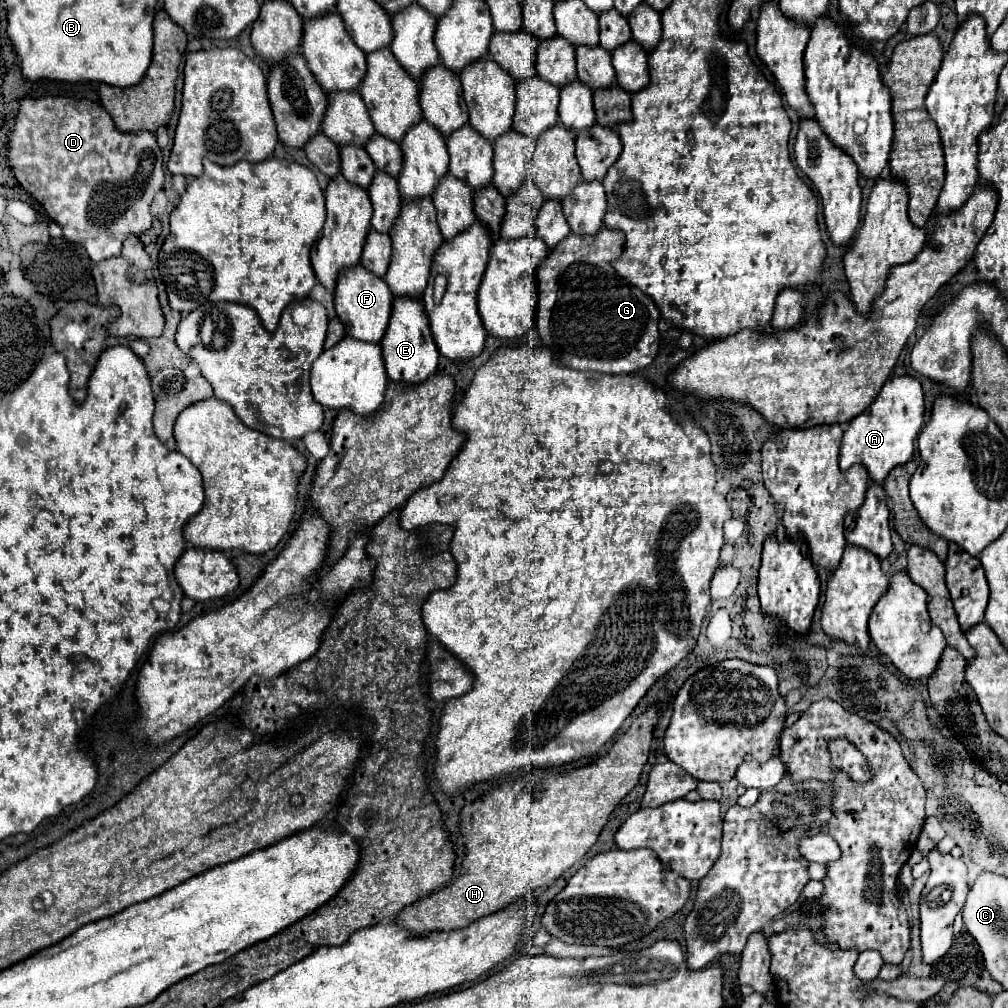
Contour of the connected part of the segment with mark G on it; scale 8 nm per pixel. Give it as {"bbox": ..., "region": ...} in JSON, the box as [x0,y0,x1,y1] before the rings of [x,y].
{"bbox":[537,226,657,374],"region":[[[605,226],[597,236],[573,236],[571,232],[549,250],[545,264],[537,268],[537,328],[543,344],[551,348],[563,364],[569,364],[569,368],[631,374],[649,366],[657,356],[657,306],[611,266],[611,262],[621,256],[623,240],[623,232]]]}

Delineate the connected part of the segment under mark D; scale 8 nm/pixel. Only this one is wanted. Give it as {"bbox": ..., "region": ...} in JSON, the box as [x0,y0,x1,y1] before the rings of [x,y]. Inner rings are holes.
{"bbox":[5,96,165,262],"region":[[[53,96],[53,98],[25,98],[21,100],[21,108],[19,108],[19,114],[17,114],[17,122],[9,134],[9,146],[7,146],[7,154],[5,154],[5,160],[11,164],[13,172],[15,172],[15,178],[19,180],[19,184],[31,194],[35,196],[45,212],[49,214],[51,220],[55,220],[61,228],[63,228],[63,236],[69,240],[69,242],[77,242],[81,244],[85,250],[87,250],[87,256],[93,260],[93,262],[101,262],[101,260],[107,260],[107,258],[113,258],[113,256],[119,256],[121,254],[121,246],[125,242],[125,238],[129,234],[135,234],[135,236],[141,236],[145,232],[149,232],[151,228],[151,220],[153,216],[149,214],[149,208],[151,208],[151,202],[153,202],[153,196],[163,188],[165,184],[165,176],[163,176],[163,158],[161,158],[161,150],[157,146],[157,140],[151,132],[139,132],[139,134],[125,134],[125,132],[119,132],[111,120],[111,116],[95,102],[91,100],[75,100],[75,98],[65,98],[65,96]],[[131,180],[135,182],[135,190],[129,192],[129,184]]]}

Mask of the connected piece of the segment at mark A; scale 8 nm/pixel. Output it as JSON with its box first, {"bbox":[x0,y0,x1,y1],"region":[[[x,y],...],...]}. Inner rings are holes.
{"bbox":[839,374,923,484],"region":[[[909,374],[889,376],[883,384],[877,398],[865,408],[859,416],[849,422],[849,428],[843,432],[841,450],[839,450],[839,468],[847,470],[855,462],[861,462],[873,482],[883,484],[885,476],[897,464],[905,464],[913,456],[913,444],[923,428],[923,390],[921,382]]]}

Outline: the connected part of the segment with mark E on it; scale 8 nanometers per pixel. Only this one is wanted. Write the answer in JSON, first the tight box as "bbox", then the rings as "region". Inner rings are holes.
{"bbox":[381,300,439,384],"region":[[[393,300],[393,320],[389,320],[389,328],[385,332],[385,340],[381,340],[381,346],[387,374],[395,382],[419,384],[435,372],[439,352],[431,336],[429,318],[425,316],[421,300]]]}

